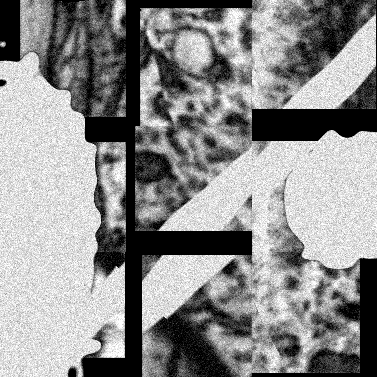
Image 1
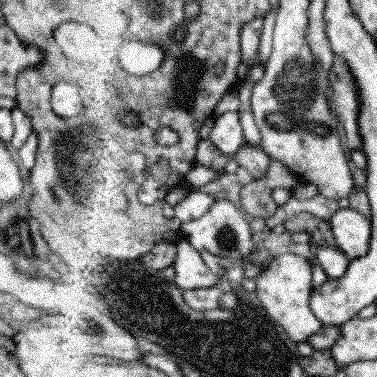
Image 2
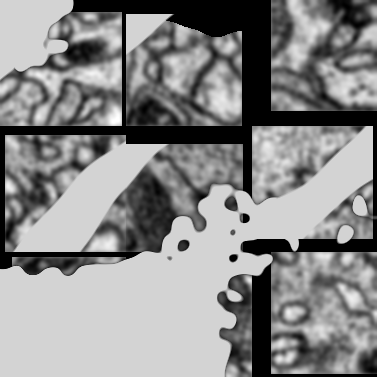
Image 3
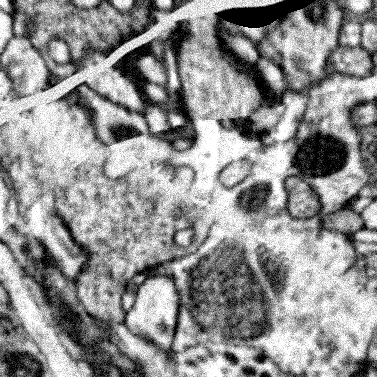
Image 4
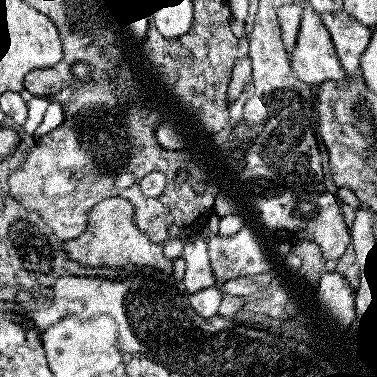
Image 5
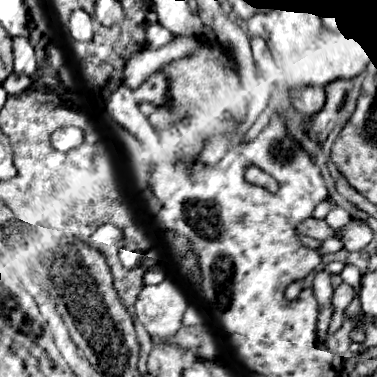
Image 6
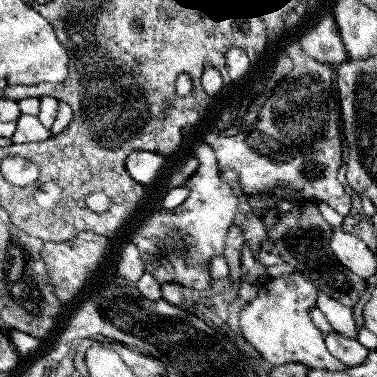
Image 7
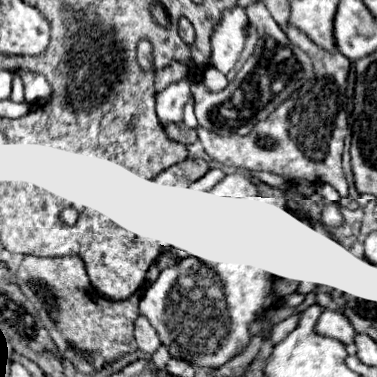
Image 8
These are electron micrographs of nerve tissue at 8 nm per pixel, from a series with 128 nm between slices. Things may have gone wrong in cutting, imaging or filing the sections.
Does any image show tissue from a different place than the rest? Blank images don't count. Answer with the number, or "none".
1

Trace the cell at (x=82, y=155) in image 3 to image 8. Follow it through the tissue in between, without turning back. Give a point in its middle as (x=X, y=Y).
(x=228, y=40)

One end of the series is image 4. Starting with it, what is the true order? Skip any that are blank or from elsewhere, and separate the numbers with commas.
4, 6, 3, 8, 7, 5, 2

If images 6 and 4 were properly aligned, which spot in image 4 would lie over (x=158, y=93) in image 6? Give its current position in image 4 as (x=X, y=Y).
(x=186, y=98)

